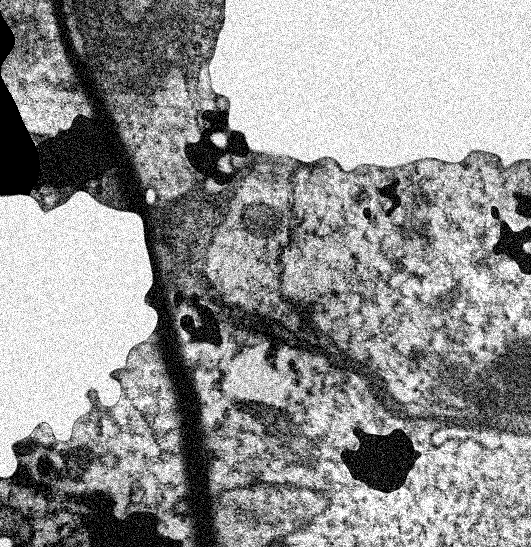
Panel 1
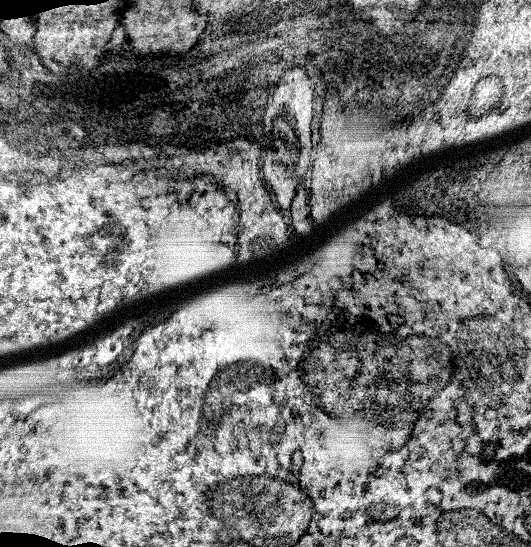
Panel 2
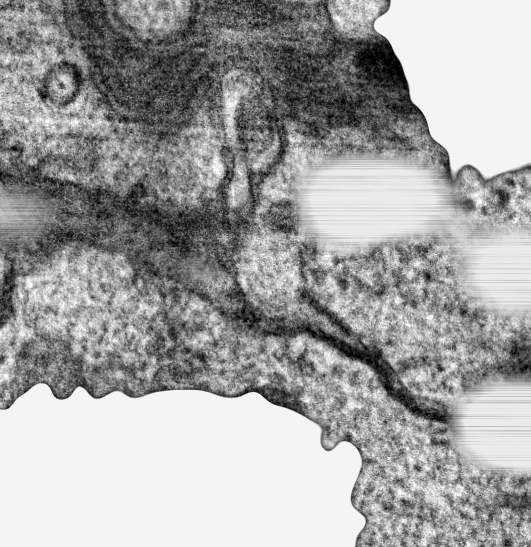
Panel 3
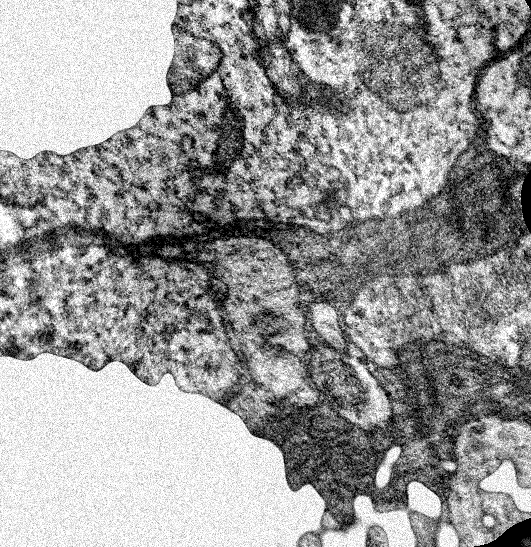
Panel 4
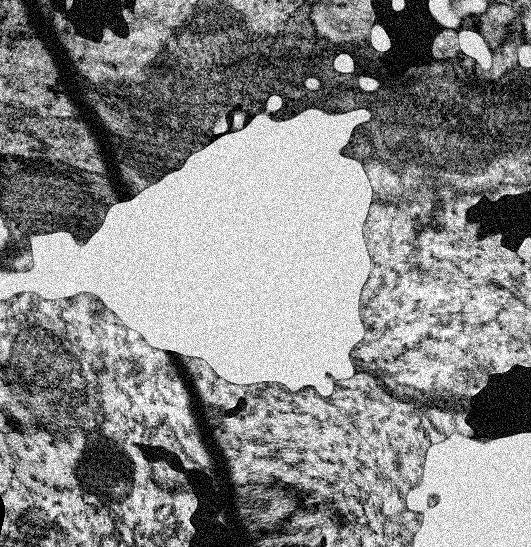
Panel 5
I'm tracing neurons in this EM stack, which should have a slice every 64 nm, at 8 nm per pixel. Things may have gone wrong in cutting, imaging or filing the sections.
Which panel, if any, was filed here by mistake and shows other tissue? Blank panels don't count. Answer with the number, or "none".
none

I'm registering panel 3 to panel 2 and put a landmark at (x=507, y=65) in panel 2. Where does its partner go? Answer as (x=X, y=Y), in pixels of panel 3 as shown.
(x=50, y=52)

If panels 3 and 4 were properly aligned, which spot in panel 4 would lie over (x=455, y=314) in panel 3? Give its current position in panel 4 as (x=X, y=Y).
(x=79, y=339)

